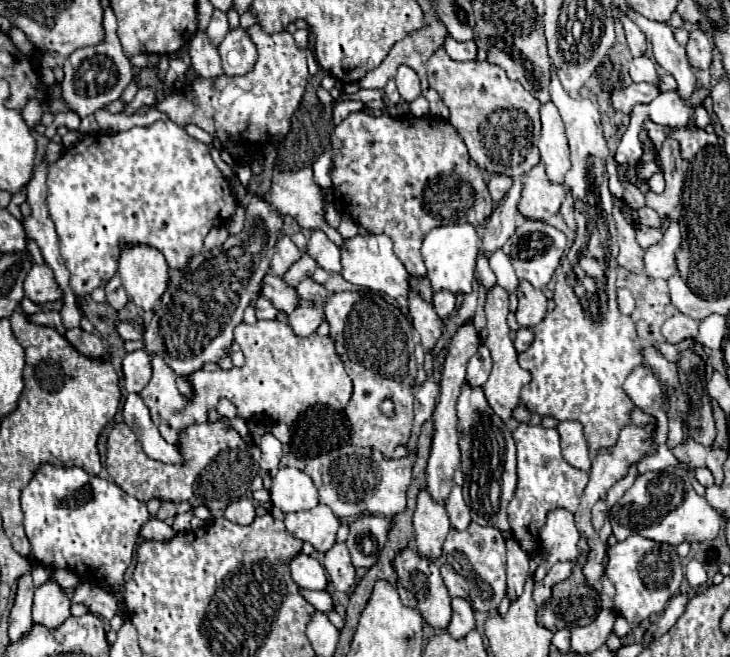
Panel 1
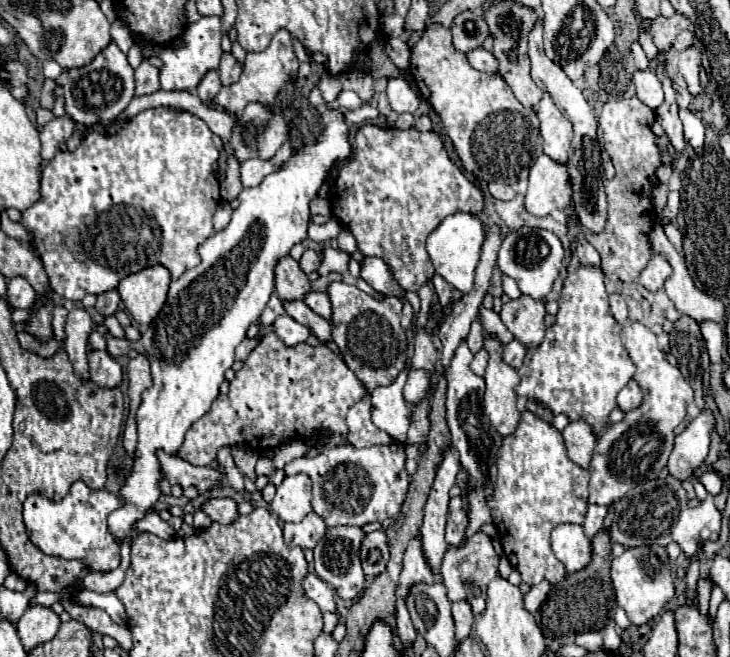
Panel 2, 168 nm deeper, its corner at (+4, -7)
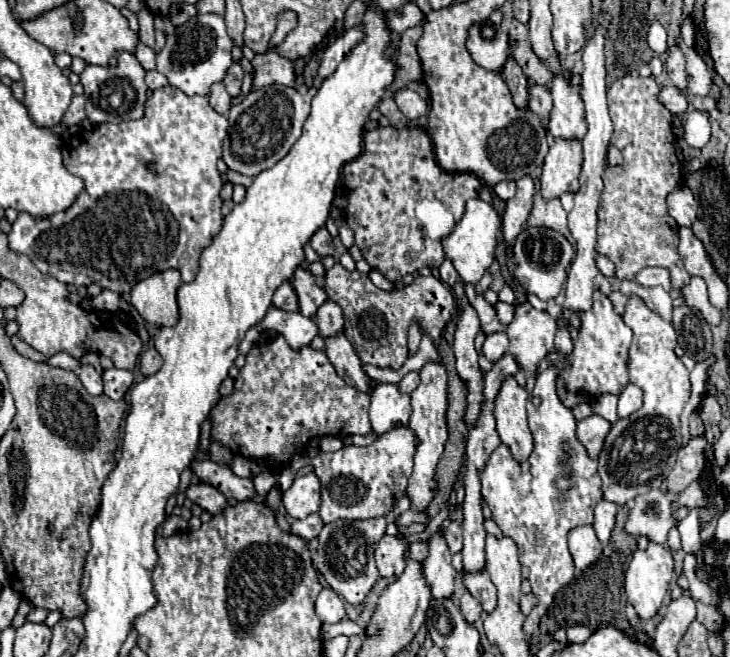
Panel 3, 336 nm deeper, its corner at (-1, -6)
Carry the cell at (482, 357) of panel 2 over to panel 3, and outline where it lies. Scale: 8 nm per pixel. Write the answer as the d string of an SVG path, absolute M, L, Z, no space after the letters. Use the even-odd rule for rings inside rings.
M505 331L487 335L485 345L483 345L483 353L485 353L487 359L499 361L499 357L503 357L507 353L507 349L509 349L509 339L507 339L507 333Z

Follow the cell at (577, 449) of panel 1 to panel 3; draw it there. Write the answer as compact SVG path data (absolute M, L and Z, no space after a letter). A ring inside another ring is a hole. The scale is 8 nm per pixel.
M591 415L577 423L577 437L579 437L579 441L583 441L583 445L591 453L591 457L595 457L595 459L599 457L609 429L611 429L611 423L607 419L603 419L601 415Z

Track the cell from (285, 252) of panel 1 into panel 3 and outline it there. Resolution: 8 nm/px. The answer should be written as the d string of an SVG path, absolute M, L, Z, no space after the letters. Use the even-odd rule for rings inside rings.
M297 269L291 281L299 297L299 313L305 317L315 317L317 309L327 301L327 293L315 283L315 277L307 269Z

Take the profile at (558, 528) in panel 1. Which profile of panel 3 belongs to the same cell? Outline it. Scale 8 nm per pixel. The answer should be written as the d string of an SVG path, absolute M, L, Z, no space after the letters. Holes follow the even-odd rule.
M591 525L585 527L575 527L569 533L569 551L575 559L577 569L585 569L593 561L599 559L601 555L601 543L593 531Z

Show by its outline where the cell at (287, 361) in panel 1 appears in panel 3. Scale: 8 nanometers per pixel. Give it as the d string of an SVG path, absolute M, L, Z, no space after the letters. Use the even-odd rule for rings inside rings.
M277 337L267 345L255 345L247 353L247 361L235 379L233 393L221 397L219 403L211 409L211 439L223 443L235 455L243 455L247 459L273 459L275 463L285 463L291 461L295 455L303 455L307 451L307 443L323 435L337 435L345 439L345 435L373 433L367 413L369 397L371 393L359 393L357 389L351 389L351 385L347 385L335 373L335 367L323 351L315 351L311 347L303 347L297 351L291 349L283 337Z

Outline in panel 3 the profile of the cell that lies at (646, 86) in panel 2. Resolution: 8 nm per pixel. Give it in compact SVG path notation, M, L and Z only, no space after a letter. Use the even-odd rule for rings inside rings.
M675 85L671 87L663 87L659 93L659 101L673 113L673 115L683 115L687 111L687 97L681 89L677 89Z

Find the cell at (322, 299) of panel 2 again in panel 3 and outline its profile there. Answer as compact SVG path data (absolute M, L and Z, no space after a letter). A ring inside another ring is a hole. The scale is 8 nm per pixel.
M325 301L325 305L319 307L317 313L317 327L319 327L319 335L323 339L339 335L343 331L343 311L339 309L339 305L335 305L335 301Z

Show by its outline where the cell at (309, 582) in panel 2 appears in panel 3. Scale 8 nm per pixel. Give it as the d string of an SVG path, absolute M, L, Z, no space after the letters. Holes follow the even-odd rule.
M325 587L319 593L317 603L315 603L315 611L323 623L339 623L341 619L345 619L343 599L331 587Z

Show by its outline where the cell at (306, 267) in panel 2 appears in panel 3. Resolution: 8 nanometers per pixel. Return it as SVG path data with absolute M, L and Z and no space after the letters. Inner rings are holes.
M321 227L315 231L315 235L311 237L311 247L321 255L331 255L333 253L333 241L331 241L331 235L327 231L327 227Z

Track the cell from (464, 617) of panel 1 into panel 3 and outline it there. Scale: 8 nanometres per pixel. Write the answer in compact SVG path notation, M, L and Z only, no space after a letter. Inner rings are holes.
M465 591L463 597L461 597L461 613L463 613L467 623L475 623L483 615L483 609L481 609L479 601L469 591Z

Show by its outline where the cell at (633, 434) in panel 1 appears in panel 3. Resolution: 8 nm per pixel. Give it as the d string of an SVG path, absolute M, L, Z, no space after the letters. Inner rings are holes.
M631 295L623 321L633 329L633 341L629 347L629 383L643 389L643 409L627 419L613 423L603 451L599 455L599 477L603 481L603 495L617 505L633 503L637 495L657 489L671 473L677 451L681 449L681 425L679 417L685 403L691 397L689 371L675 355L677 333L673 323L665 321L659 313L651 311L645 301Z

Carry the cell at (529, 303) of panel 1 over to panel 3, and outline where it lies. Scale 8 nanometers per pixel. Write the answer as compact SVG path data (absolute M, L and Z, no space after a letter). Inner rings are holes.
M523 303L517 305L515 309L515 319L511 325L507 325L507 335L509 335L509 353L515 357L515 361L519 363L519 367L527 373L527 385L525 389L531 393L535 387L535 379L537 379L537 369L539 363L547 357L553 339L555 339L555 329L557 329L557 321L547 313L547 311L537 311L531 307L531 303Z

